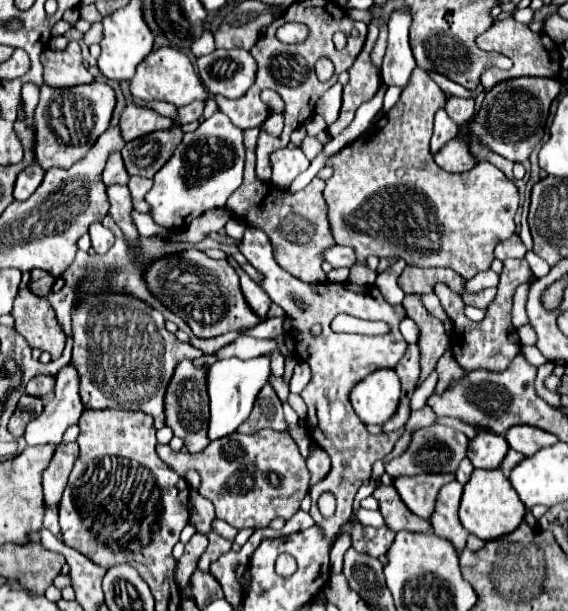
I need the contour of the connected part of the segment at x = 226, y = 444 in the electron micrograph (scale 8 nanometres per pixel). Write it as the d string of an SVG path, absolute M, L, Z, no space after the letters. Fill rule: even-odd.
M262 429L254 435L232 433L218 441L212 441L202 453L174 453L170 445L156 445L156 453L178 475L188 473L188 469L196 469L202 477L200 495L214 503L218 519L224 519L228 525L236 529L246 529L246 527L260 529L260 527L268 527L268 523L276 517L288 519L288 515L294 513L288 509L300 509L300 501L310 489L310 473L308 473L306 461L302 459L294 439L284 431L280 433L272 429Z

